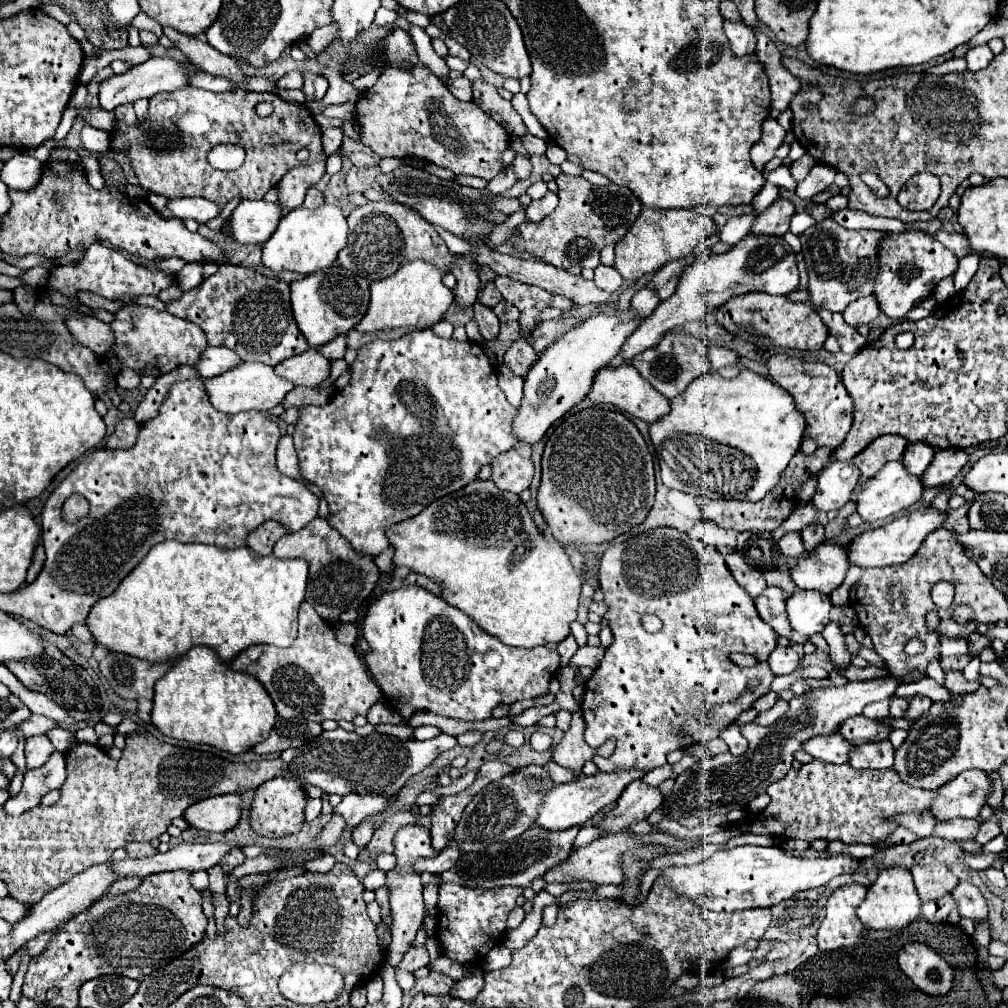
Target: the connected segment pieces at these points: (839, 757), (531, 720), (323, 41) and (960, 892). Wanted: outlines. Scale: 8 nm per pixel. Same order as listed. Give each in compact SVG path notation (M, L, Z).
M831 733L825 737L813 737L813 741L805 741L803 751L825 763L847 763L847 753L851 747L853 745L847 743L843 737Z
M531 707L531 709L527 709L527 711L523 711L521 715L517 715L517 717L511 717L511 721L515 723L515 725L537 725L537 721L541 719L541 717L545 717L549 713L549 709L547 707Z
M327 25L327 27L315 29L315 31L309 35L309 39L307 39L311 51L313 51L315 55L319 55L321 51L325 51L327 45L333 41L335 33L337 33L337 27L335 27L335 25Z
M959 881L949 895L955 899L961 917L967 917L973 921L987 919L987 903L985 903L981 891L973 883Z

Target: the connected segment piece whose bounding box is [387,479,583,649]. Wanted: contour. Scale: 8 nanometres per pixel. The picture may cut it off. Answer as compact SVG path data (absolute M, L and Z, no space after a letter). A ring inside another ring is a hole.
M475 479L459 491L433 501L423 513L413 519L391 525L387 531L391 545L395 547L393 563L405 565L411 571L423 573L443 585L441 597L451 605L471 615L483 631L501 639L511 647L537 647L547 643L559 643L569 635L569 623L577 617L581 575L571 565L565 547L547 539L531 519L529 509L519 495L499 491L493 481ZM469 541L505 541L505 543L469 543Z

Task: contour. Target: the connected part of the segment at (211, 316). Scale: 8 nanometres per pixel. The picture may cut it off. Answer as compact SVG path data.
M225 263L199 287L165 303L165 307L169 313L199 325L209 345L225 345L243 361L261 361L275 367L281 361L309 349L309 343L299 331L291 311L289 283L263 275L251 267Z

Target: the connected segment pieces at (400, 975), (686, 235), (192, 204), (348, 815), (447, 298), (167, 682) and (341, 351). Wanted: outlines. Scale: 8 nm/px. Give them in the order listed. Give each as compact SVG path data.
M395 969L395 981L399 983L399 987L403 989L403 991L409 991L409 989L413 989L413 981L415 981L415 977L409 973L409 971L405 971L405 969Z
M645 207L629 233L615 245L615 269L623 279L637 281L645 273L655 273L667 261L683 259L693 253L703 237L715 235L717 225L713 219L699 215L691 209L651 209Z
M177 197L169 199L165 207L173 219L195 219L197 223L207 223L209 219L219 215L219 209L213 201L201 197Z
M349 793L343 797L343 801L333 809L335 815L341 815L346 821L346 828L353 830L365 817L381 813L389 807L393 799L385 799L379 795L357 795Z
M415 259L411 263L401 265L399 271L393 273L391 277L381 279L381 281L371 281L371 303L369 303L367 315L361 319L357 329L359 331L381 331L381 329L395 329L395 327L421 327L423 329L425 325L437 323L455 299L453 291L443 285L443 277L445 277L445 271L437 269L437 265Z
M193 647L183 657L179 657L173 667L155 683L155 697L153 697L153 711L151 711L151 723L167 737L185 739L191 743L205 743L213 745L221 751L239 755L253 745L261 743L271 727L277 721L275 705L267 693L267 689L249 673L241 673L231 669L227 663L223 663L217 653L211 647Z
M339 335L339 337L335 337L331 343L325 343L325 345L319 347L319 349L321 349L321 353L323 353L327 359L331 359L331 361L341 359L341 357L345 355L345 349L347 349L347 339L345 339L345 335Z

